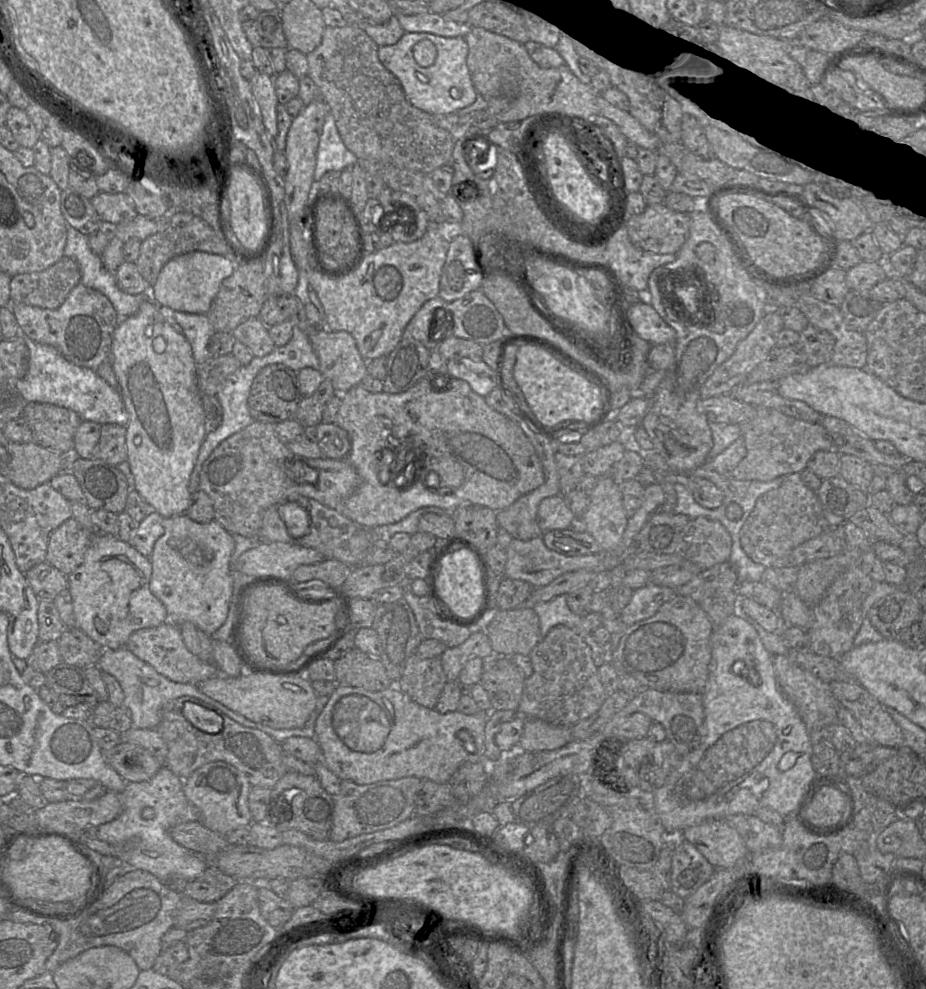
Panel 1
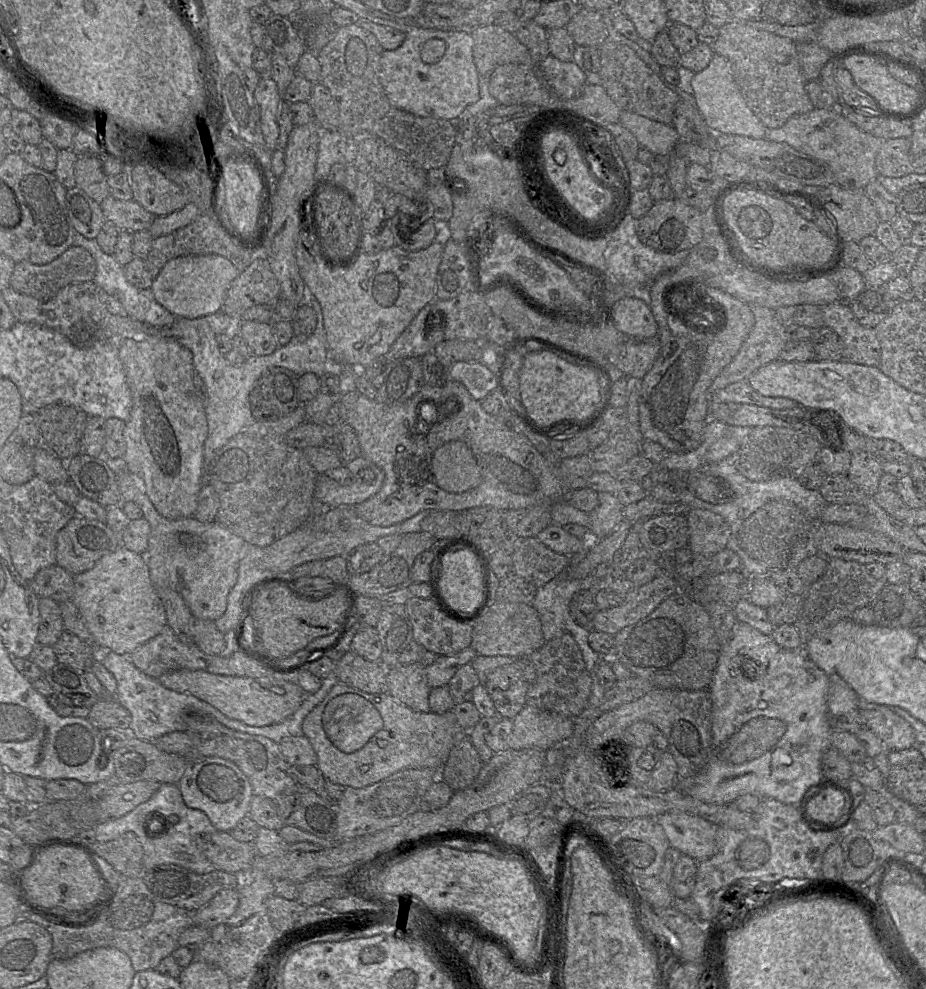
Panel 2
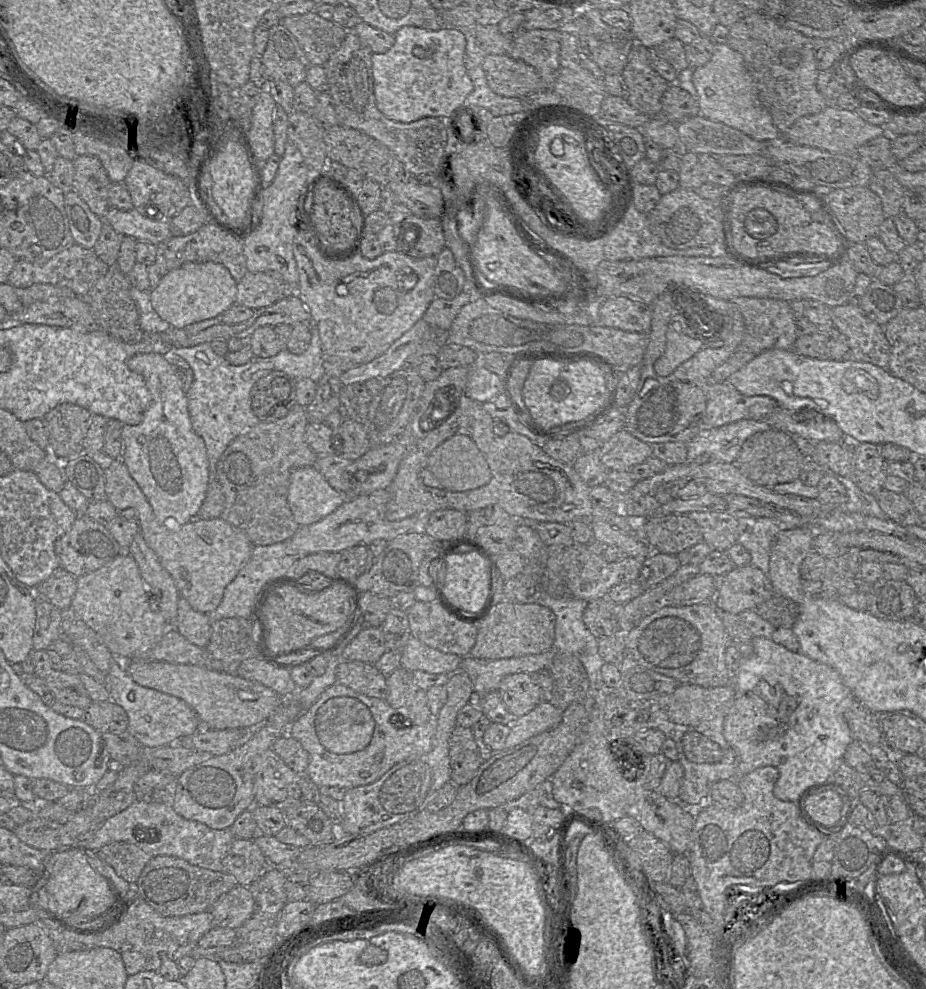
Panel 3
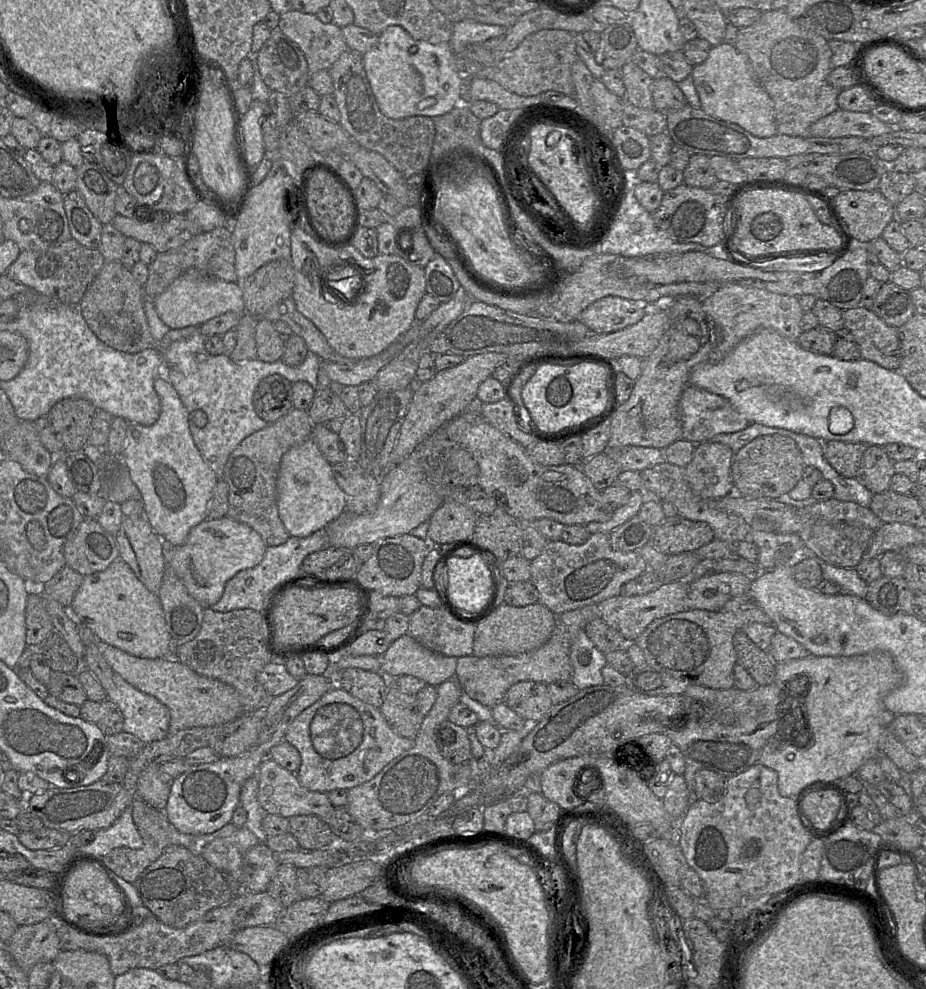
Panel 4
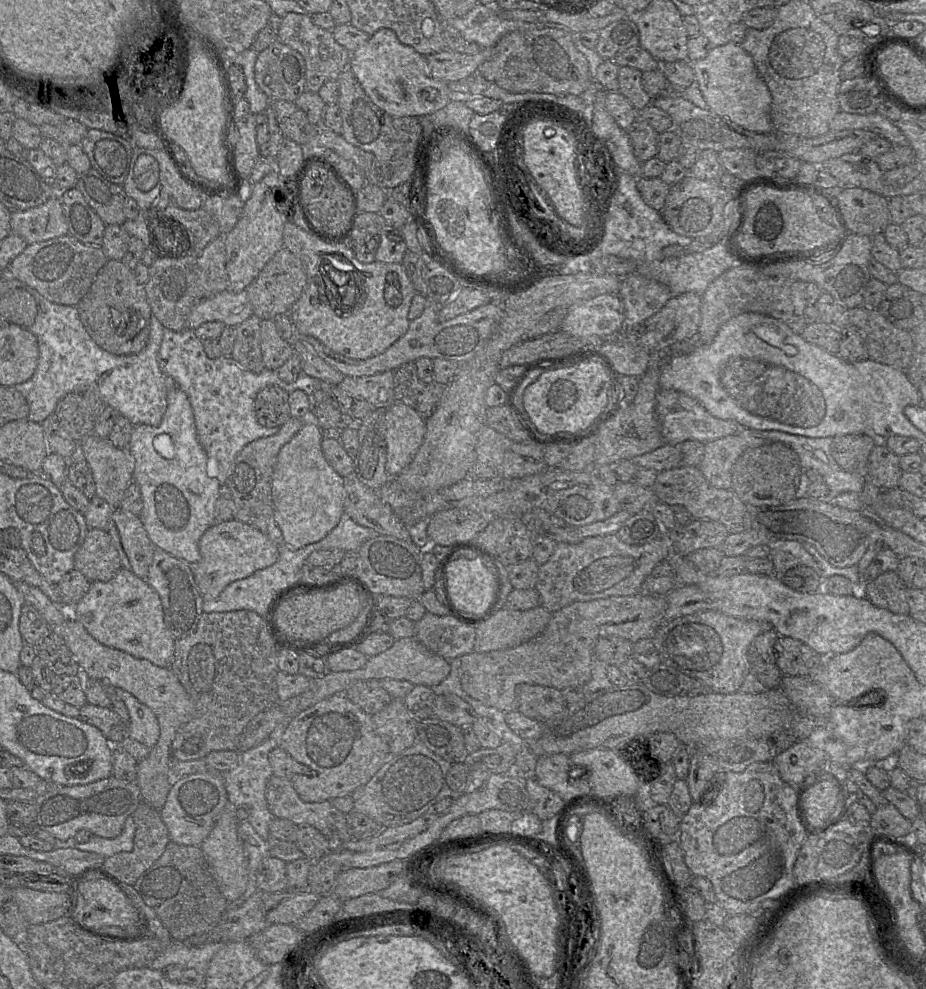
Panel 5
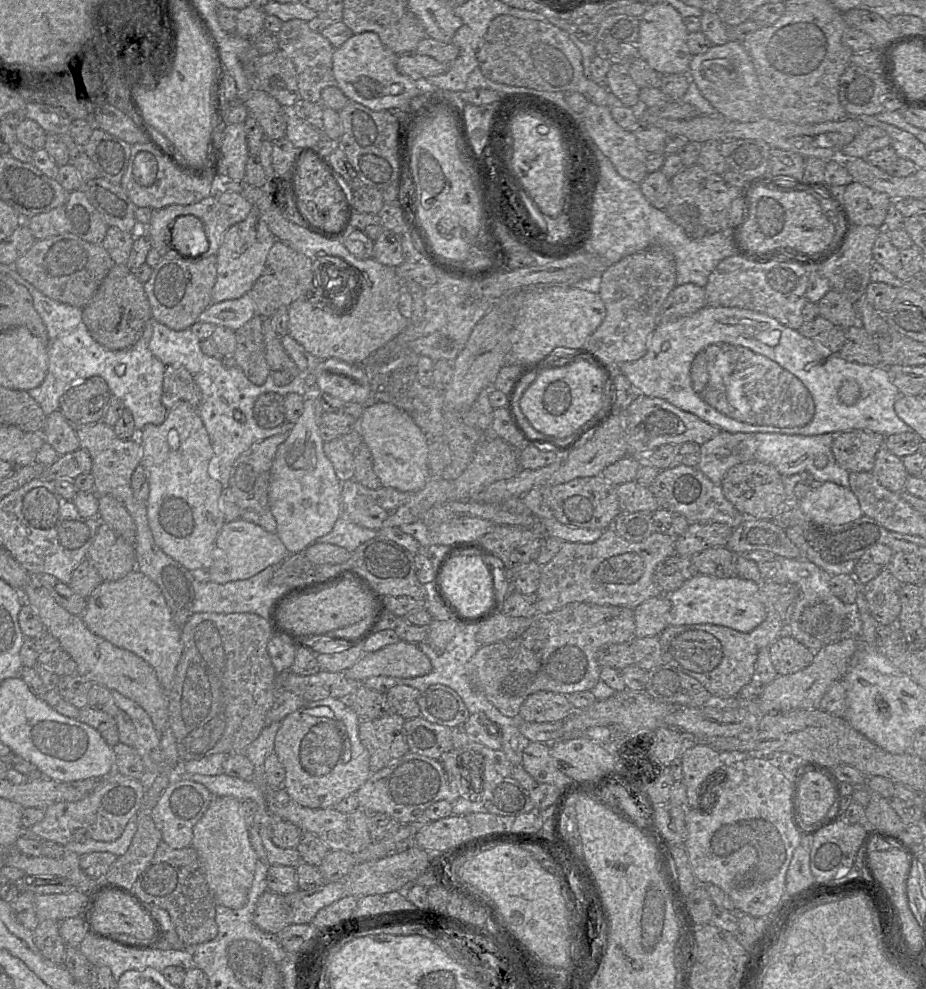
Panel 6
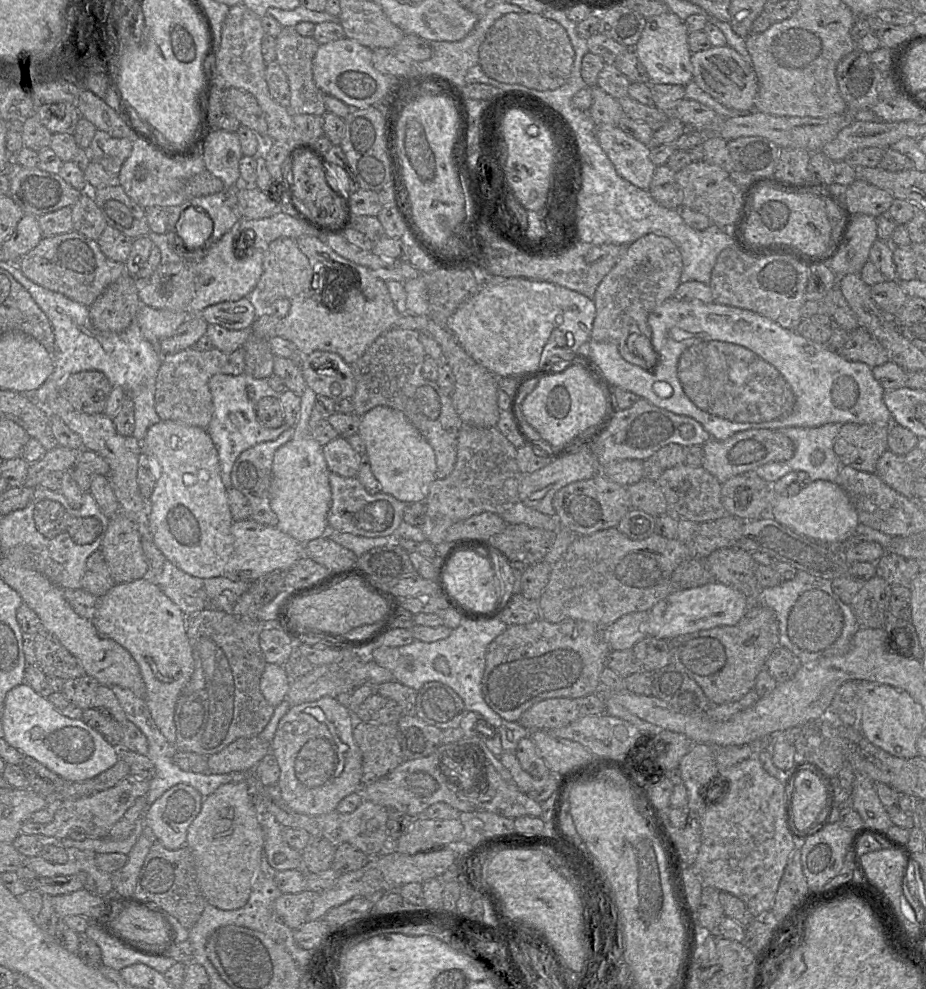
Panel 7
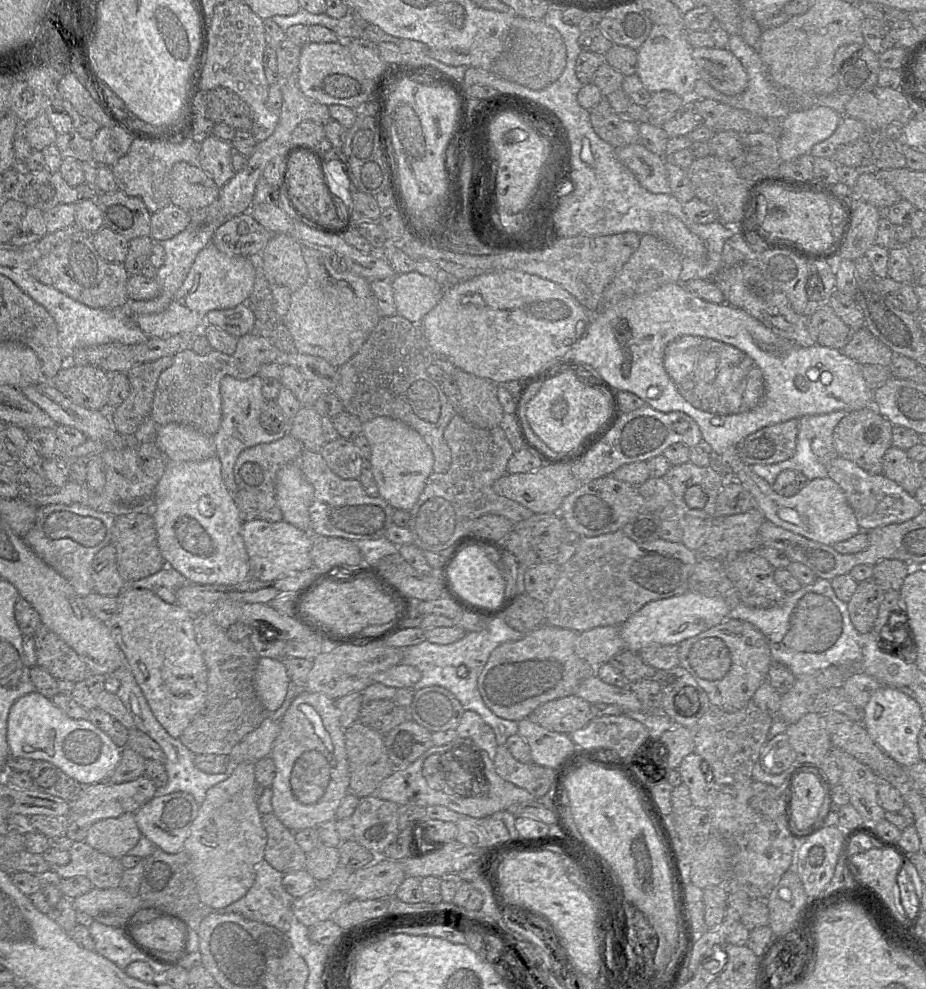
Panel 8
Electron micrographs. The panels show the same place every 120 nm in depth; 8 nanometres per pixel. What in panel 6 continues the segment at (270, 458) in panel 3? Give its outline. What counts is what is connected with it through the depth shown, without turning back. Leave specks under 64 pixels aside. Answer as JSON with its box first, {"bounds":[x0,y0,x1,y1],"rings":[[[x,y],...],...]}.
{"bounds":[228,431,289,533],"rings":[[[285,431],[253,443],[236,459],[228,480],[228,486],[234,492],[241,508],[240,518],[253,522],[271,533],[276,533],[277,523],[269,507],[270,471],[278,446],[288,436],[289,431]]]}

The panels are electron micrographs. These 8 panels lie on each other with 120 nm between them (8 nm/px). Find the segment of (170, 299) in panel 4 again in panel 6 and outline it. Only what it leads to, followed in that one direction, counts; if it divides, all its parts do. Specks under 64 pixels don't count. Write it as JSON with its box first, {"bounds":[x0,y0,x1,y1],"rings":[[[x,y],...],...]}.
{"bounds":[198,293,255,331],"rings":[[[247,293],[238,299],[212,302],[201,312],[198,321],[225,326],[236,331],[255,315],[255,303],[250,293]]]}

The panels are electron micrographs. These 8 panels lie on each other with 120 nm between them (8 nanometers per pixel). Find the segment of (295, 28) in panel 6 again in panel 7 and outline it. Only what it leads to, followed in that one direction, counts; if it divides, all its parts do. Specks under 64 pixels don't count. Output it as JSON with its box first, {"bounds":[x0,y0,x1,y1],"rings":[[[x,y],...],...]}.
{"bounds":[276,26,327,116],"rings":[[[282,26],[276,37],[276,60],[287,76],[290,87],[290,104],[287,107],[291,115],[314,114],[323,116],[327,112],[325,94],[317,87],[312,71],[312,61],[319,43],[312,37],[301,36],[295,26]]]}

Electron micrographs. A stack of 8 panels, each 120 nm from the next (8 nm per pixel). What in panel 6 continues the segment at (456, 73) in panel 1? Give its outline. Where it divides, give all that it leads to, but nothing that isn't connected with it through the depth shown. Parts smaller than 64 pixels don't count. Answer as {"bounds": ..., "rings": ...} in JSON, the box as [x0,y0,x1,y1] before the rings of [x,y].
{"bounds":[333,32,422,111],"rings":[[[375,32],[353,34],[333,53],[334,83],[344,95],[373,111],[398,108],[410,111],[410,100],[422,95],[414,79],[398,72],[397,54],[387,48]]]}

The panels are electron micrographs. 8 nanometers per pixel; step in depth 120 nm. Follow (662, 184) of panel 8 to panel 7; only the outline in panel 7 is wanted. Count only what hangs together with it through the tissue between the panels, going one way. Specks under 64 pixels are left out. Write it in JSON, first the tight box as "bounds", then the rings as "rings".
{"bounds":[596,124,656,190],"rings":[[[597,124],[596,137],[621,177],[643,190],[650,188],[656,166],[650,159],[649,146],[624,132],[618,125]]]}

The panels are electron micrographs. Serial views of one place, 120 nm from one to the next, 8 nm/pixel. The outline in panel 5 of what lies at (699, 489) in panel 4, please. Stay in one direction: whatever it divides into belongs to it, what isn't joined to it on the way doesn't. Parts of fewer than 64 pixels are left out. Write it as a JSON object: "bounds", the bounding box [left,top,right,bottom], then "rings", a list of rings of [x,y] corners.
{"bounds":[697,434,744,489],"rings":[[[735,434],[709,441],[704,443],[703,456],[697,468],[710,485],[722,489],[730,489],[732,467],[744,451],[744,443]]]}

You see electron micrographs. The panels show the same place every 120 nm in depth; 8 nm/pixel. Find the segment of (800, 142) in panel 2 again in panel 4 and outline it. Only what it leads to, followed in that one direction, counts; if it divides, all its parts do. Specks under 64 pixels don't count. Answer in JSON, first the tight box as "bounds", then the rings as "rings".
{"bounds":[810,109,890,138],"rings":[[[837,109],[819,119],[810,127],[810,136],[824,138],[872,137],[890,132],[890,125],[880,121],[871,112]]]}

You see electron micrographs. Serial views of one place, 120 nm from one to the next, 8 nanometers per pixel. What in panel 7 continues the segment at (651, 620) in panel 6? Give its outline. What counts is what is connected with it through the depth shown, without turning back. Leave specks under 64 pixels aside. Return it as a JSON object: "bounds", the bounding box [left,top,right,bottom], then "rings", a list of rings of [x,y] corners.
{"bounds":[604,612,648,650],"rings":[[[648,612],[622,616],[604,628],[604,638],[612,650],[628,650],[648,636]]]}

